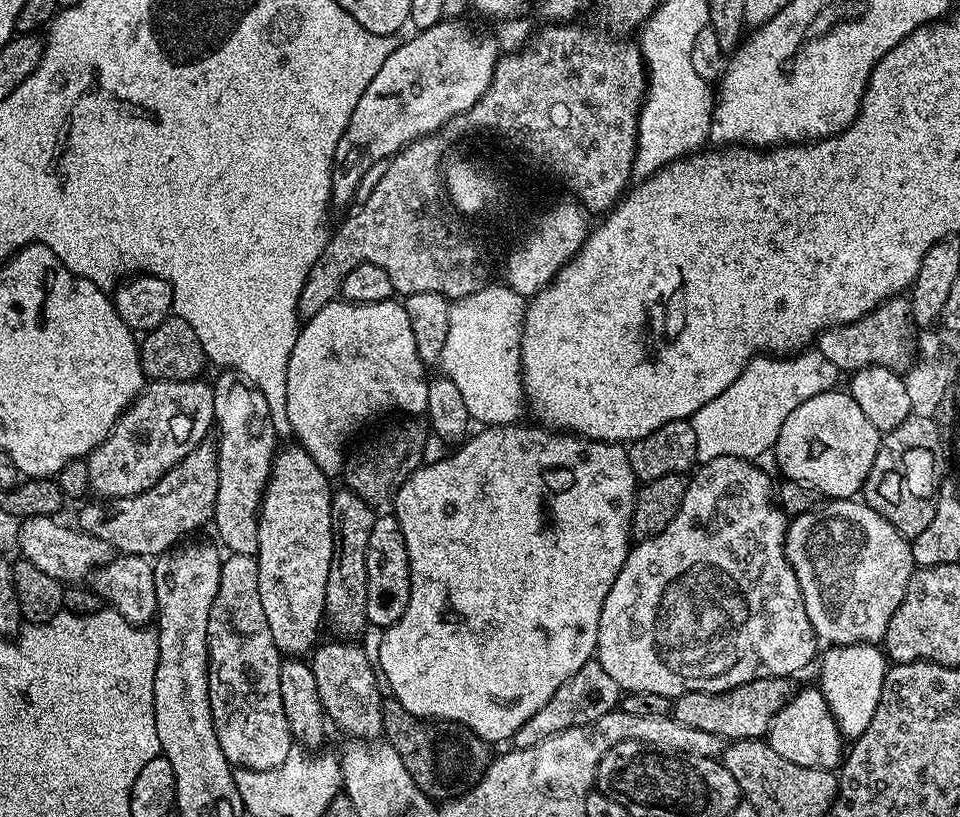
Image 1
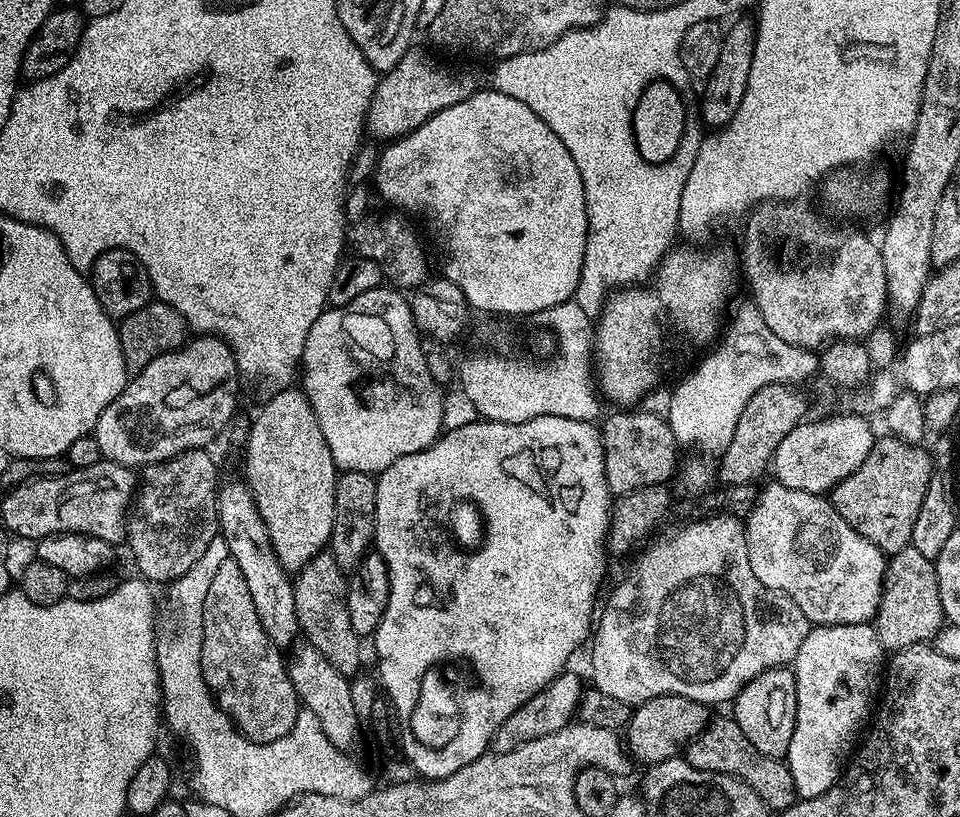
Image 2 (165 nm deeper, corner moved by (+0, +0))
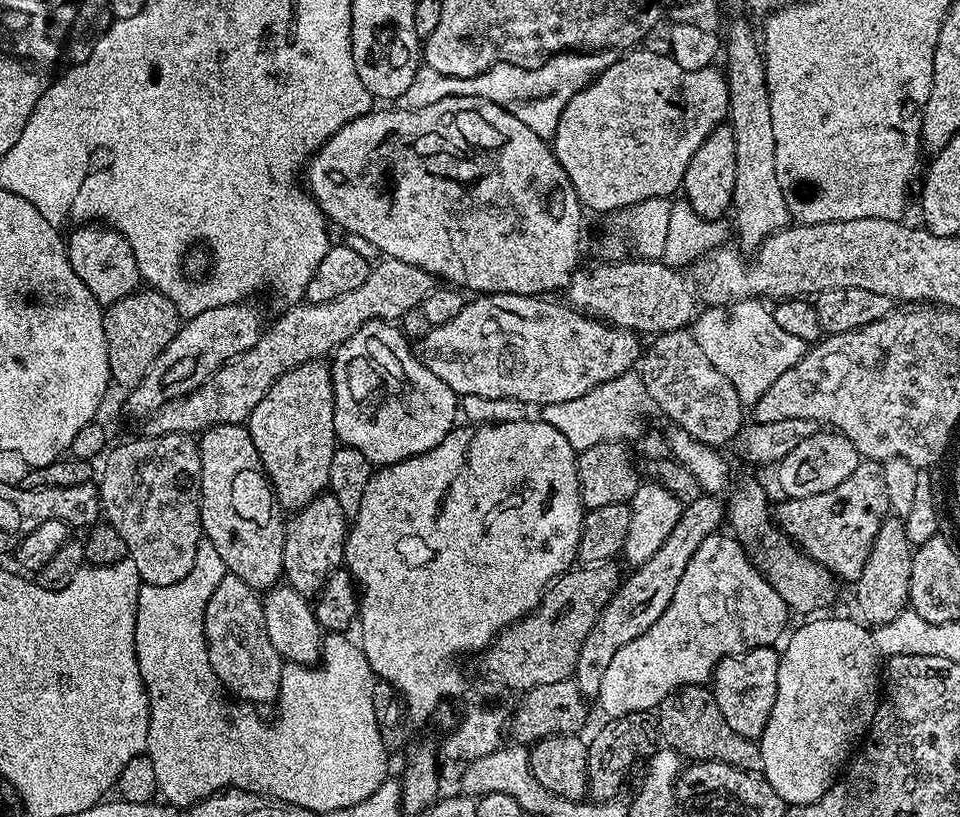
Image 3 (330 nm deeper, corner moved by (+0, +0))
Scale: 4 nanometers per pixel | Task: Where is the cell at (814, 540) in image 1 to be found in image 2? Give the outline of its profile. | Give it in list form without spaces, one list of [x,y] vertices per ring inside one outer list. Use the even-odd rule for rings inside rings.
[[[771,482],[759,489],[757,502],[752,507],[752,512],[746,517],[744,525],[744,533],[746,534],[746,546],[748,547],[748,561],[754,570],[754,578],[758,578],[758,582],[762,582],[762,586],[766,586],[768,591],[773,594],[779,594],[781,597],[793,600],[798,606],[798,610],[802,610],[802,614],[806,614],[806,618],[816,626],[822,624],[867,624],[875,621],[876,611],[880,605],[880,595],[884,589],[884,573],[886,571],[886,553],[881,548],[874,546],[872,542],[866,538],[862,538],[862,534],[858,534],[858,530],[854,530],[852,526],[840,514],[832,508],[831,499],[825,498],[823,495],[814,492],[803,492],[802,490],[794,490],[790,486],[779,482]]]

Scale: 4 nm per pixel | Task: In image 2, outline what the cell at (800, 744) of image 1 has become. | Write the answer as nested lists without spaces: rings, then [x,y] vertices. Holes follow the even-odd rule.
[[[791,667],[771,668],[746,682],[735,700],[731,701],[731,719],[762,754],[777,758],[788,755],[796,721],[796,685],[796,674]]]

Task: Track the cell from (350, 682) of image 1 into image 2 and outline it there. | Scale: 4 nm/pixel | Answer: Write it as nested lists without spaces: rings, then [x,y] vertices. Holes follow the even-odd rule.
[[[331,551],[319,552],[310,562],[300,567],[294,576],[294,610],[300,623],[303,639],[334,666],[343,676],[355,677],[360,668],[360,644],[362,638],[354,634],[350,626],[350,606],[346,606],[348,576],[345,569],[338,566]],[[360,668],[360,669],[359,669]]]

